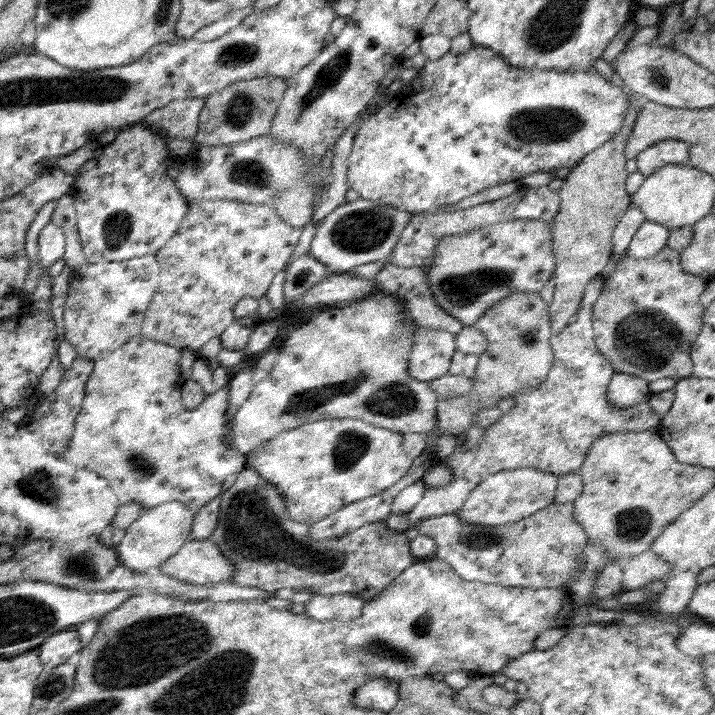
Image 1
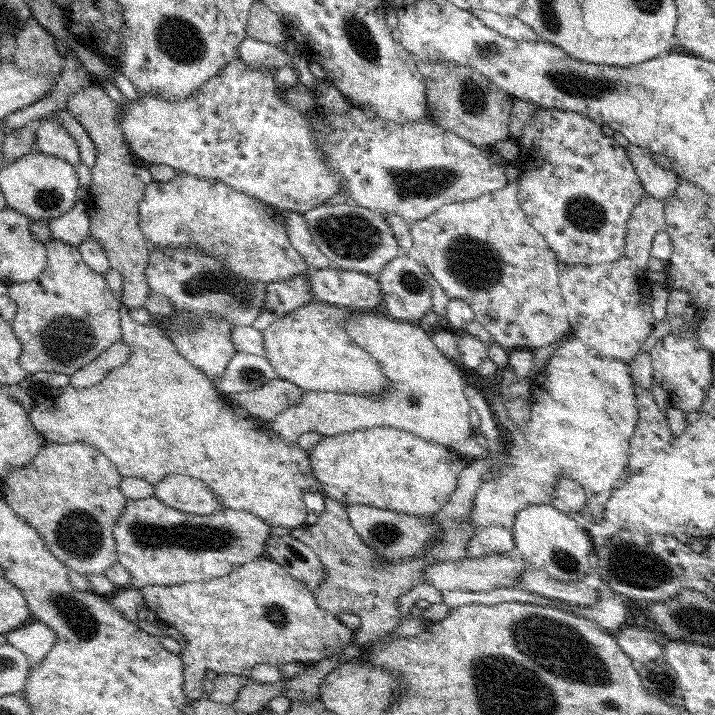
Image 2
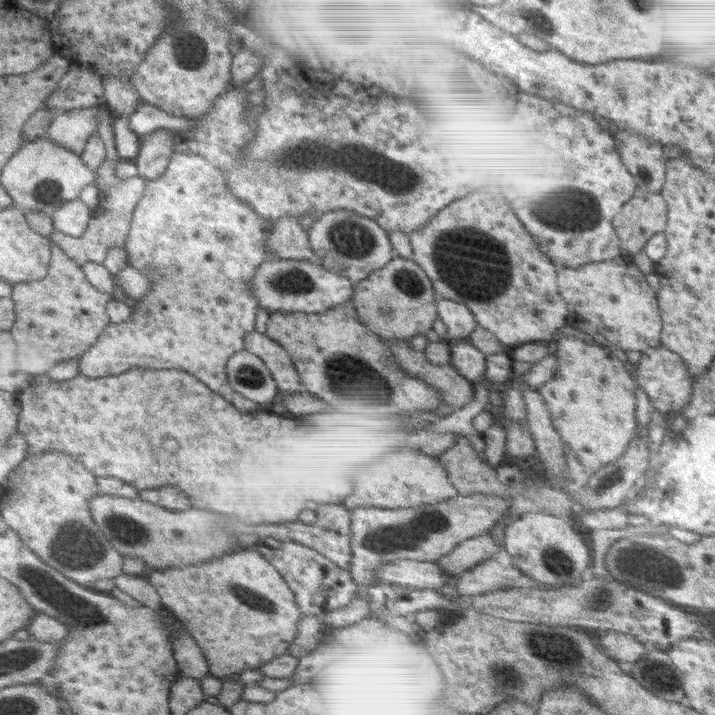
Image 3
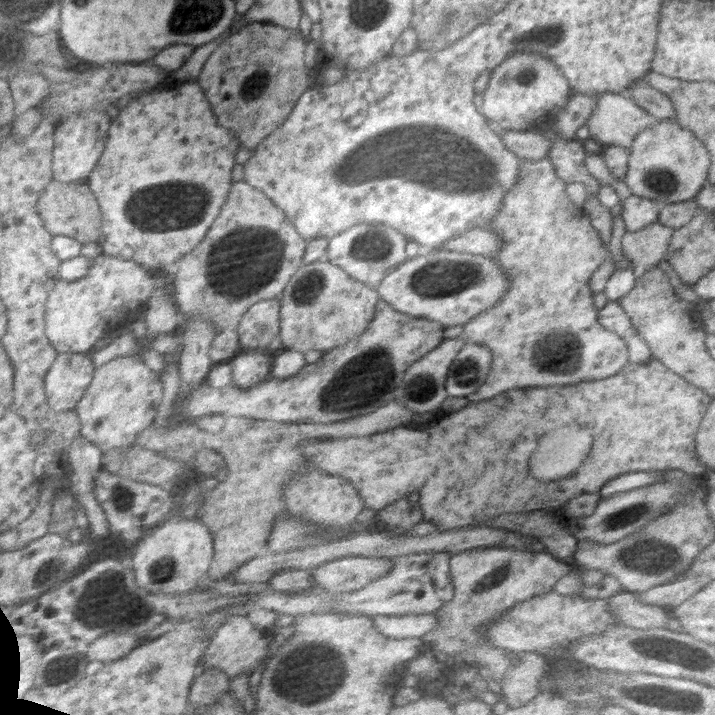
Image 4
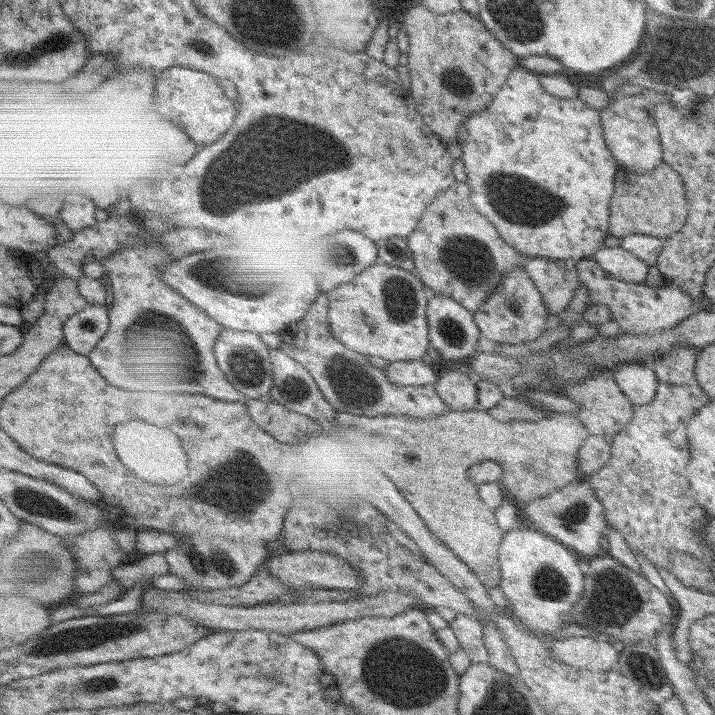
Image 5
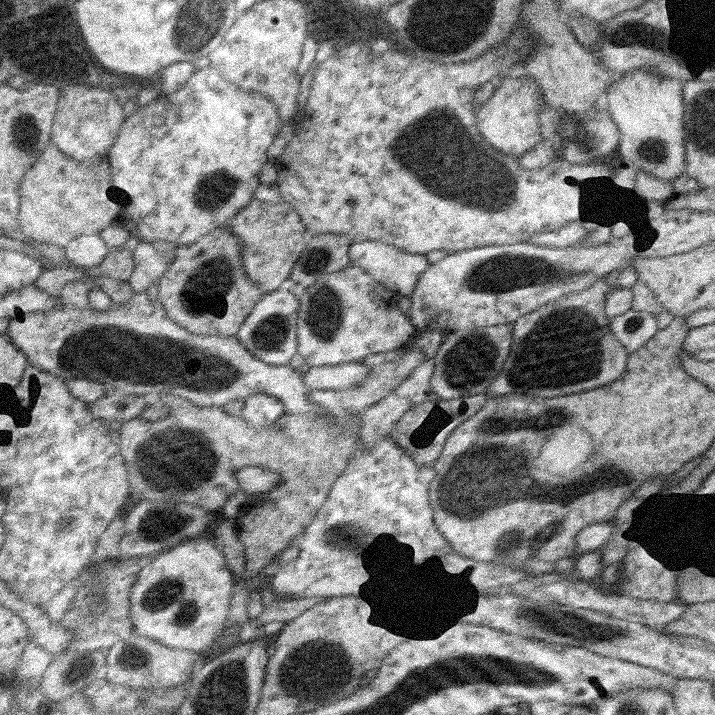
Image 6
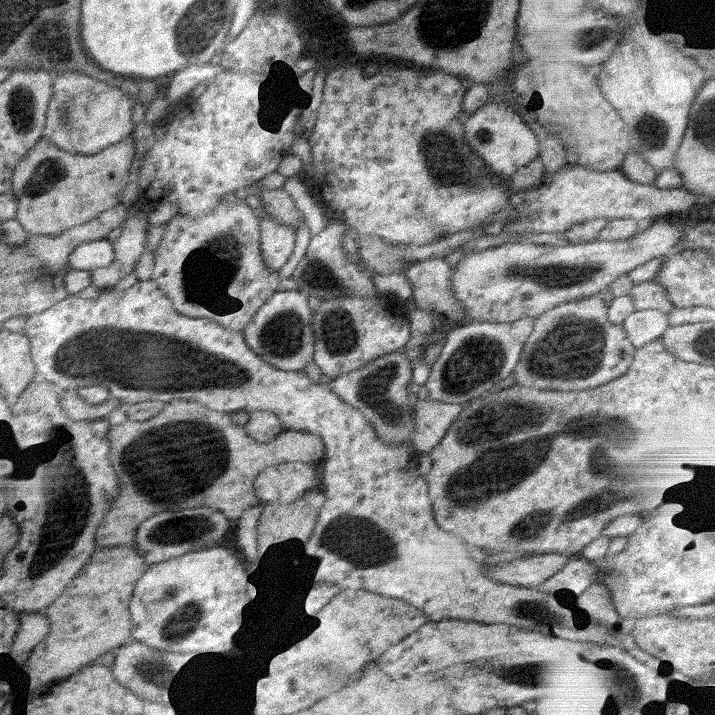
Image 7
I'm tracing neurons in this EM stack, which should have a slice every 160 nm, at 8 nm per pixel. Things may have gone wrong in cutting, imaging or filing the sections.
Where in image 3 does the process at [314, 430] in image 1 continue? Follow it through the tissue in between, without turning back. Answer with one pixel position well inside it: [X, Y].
[402, 478]

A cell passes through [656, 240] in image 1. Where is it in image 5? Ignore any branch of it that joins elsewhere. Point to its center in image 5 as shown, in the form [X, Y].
[77, 213]

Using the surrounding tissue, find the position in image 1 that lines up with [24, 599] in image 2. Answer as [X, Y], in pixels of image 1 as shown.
[690, 599]

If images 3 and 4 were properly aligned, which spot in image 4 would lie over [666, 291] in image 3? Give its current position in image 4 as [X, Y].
[48, 291]

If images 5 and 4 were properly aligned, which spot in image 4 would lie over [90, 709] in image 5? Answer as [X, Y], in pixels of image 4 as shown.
[624, 709]

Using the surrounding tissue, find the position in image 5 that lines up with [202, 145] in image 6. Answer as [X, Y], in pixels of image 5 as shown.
[512, 145]

